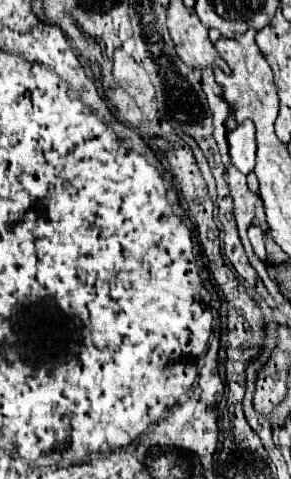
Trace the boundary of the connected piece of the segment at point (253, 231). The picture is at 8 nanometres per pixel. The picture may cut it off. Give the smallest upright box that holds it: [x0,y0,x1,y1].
[248,226,266,260]

